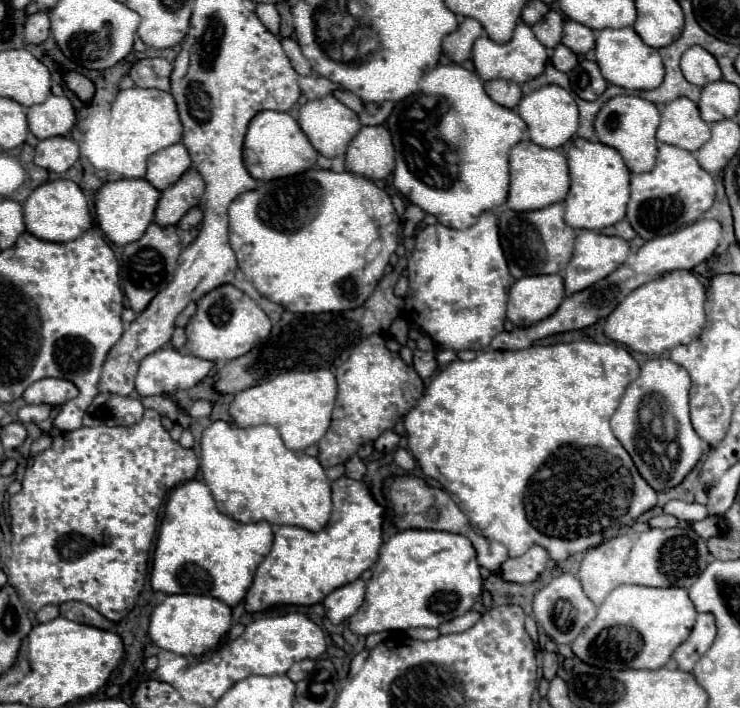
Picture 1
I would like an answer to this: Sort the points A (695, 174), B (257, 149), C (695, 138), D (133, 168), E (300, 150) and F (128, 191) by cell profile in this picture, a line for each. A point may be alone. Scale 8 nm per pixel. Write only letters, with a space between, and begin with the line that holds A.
A
B E
C
D
F

